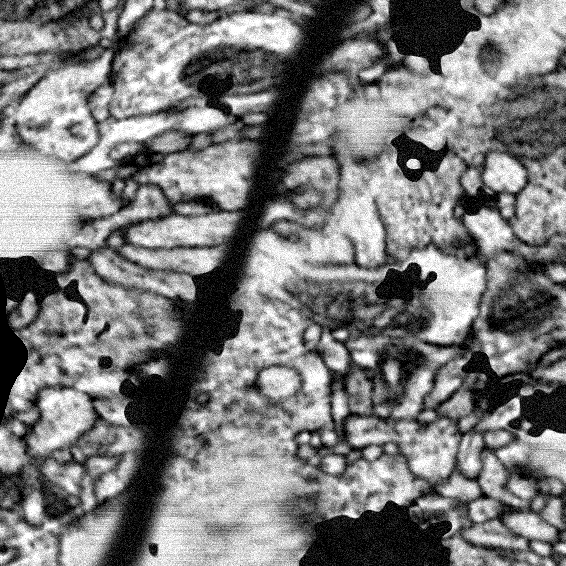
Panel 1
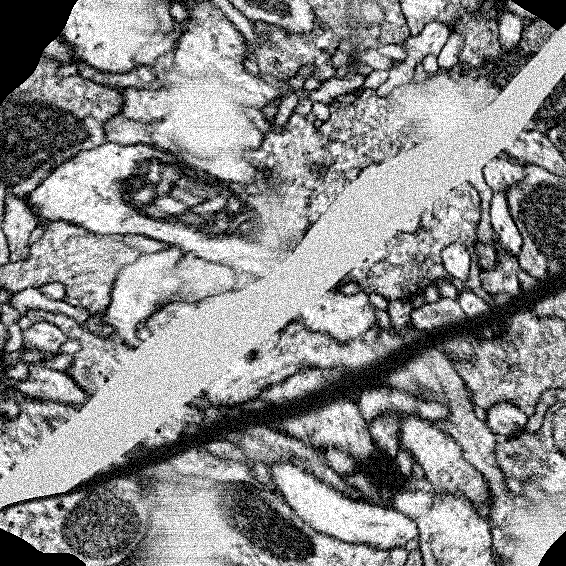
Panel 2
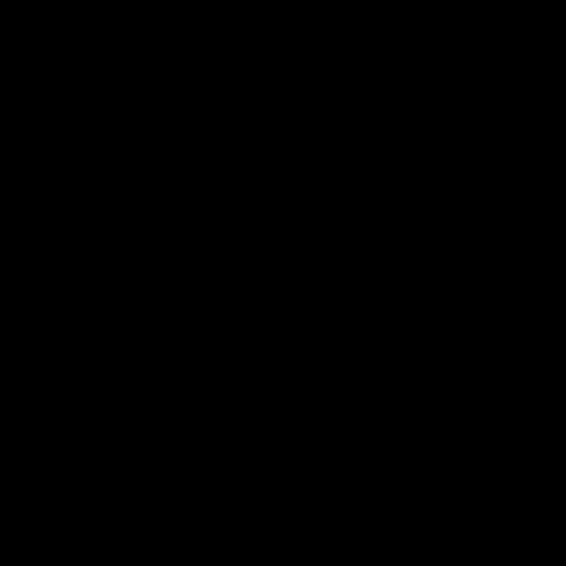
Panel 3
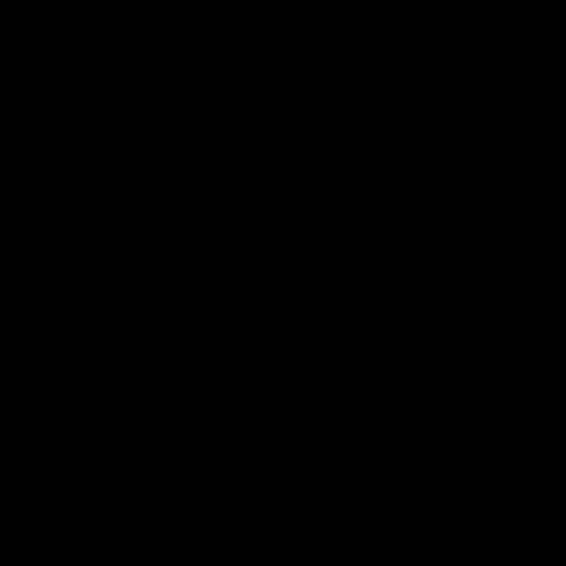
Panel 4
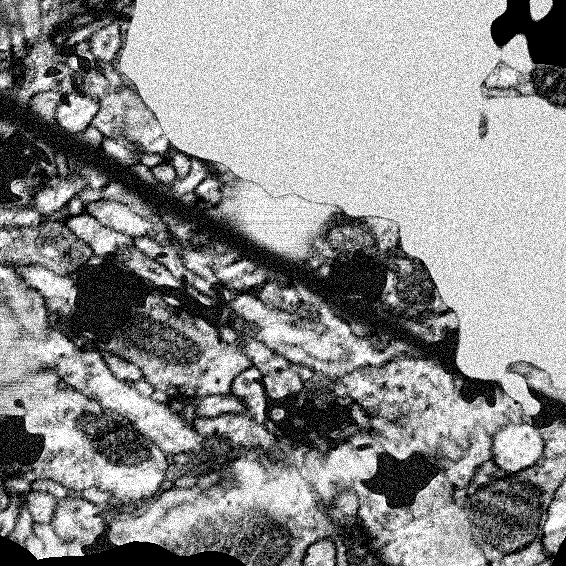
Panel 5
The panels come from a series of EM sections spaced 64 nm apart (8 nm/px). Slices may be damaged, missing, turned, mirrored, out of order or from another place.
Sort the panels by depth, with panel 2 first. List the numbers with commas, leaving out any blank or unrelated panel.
2, 1, 5

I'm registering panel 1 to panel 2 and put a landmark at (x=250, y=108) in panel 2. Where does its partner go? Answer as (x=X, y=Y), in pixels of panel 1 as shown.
(x=372, y=415)

